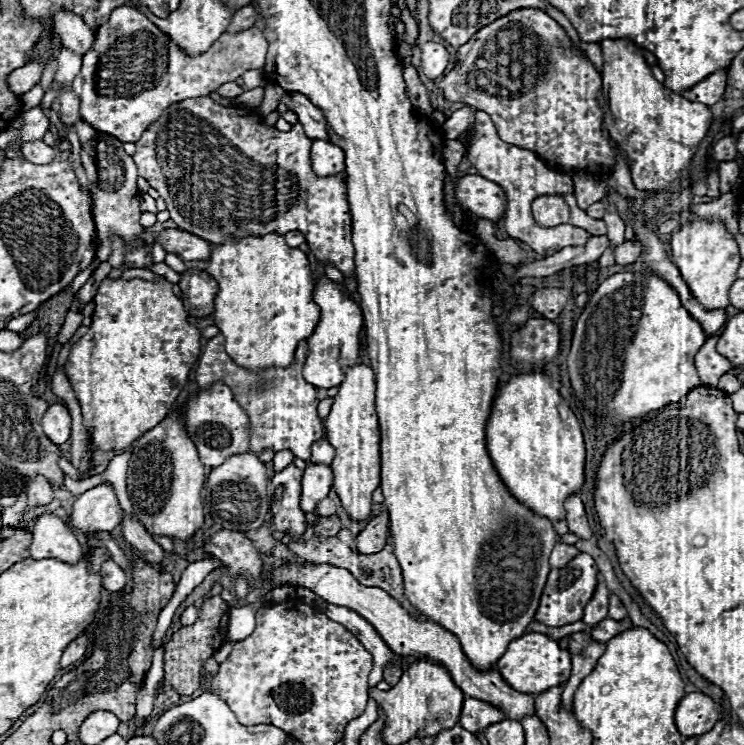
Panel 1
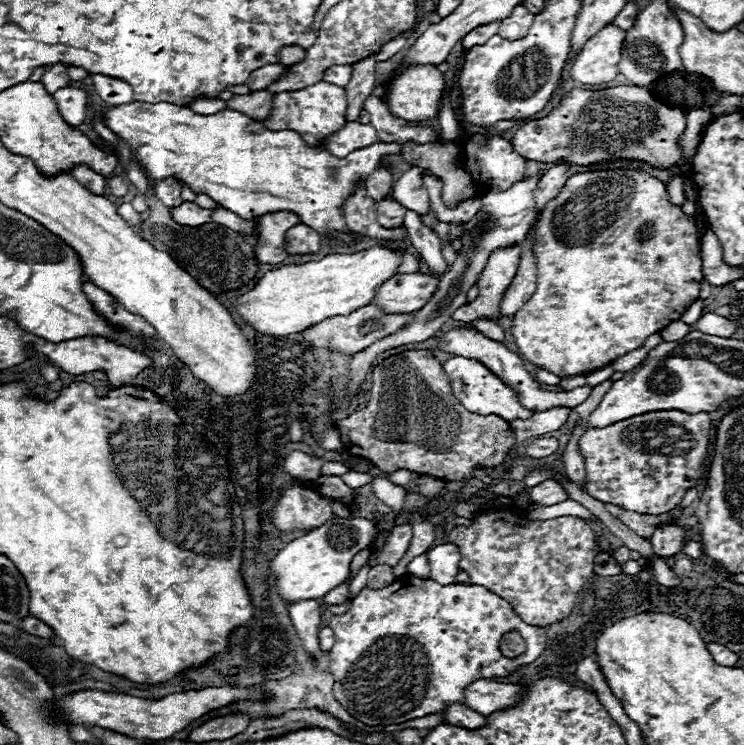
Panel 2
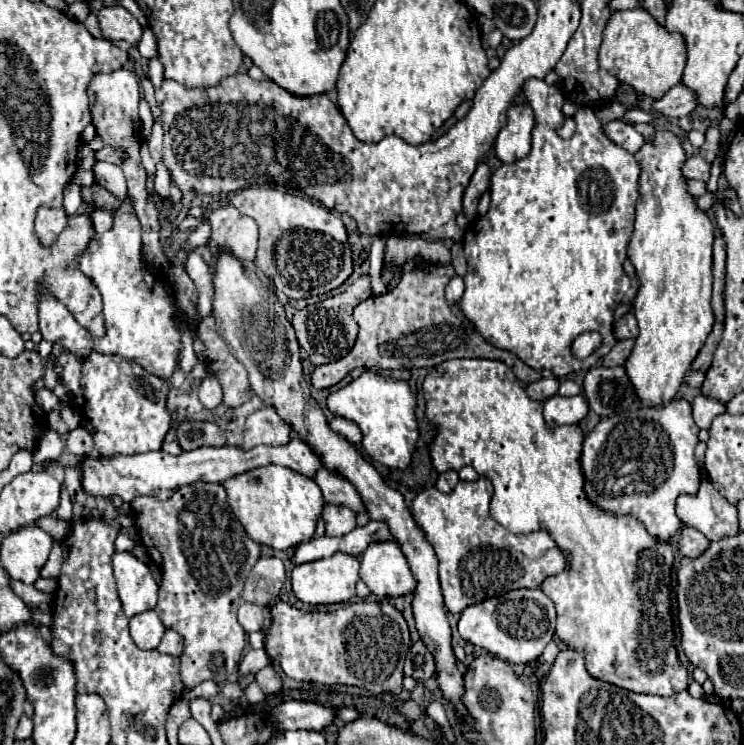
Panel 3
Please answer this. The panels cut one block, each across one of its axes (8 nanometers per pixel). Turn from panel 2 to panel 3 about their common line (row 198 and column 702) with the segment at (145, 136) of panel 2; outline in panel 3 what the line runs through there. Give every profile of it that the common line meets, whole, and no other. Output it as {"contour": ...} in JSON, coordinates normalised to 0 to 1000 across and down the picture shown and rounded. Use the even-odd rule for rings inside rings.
{"contour":[[[882,174],[879,191],[868,191],[852,212],[863,226],[863,271],[858,271],[844,344],[860,376],[860,389],[852,403],[860,448],[839,494],[860,540],[895,545],[909,532],[919,502],[927,497],[930,483],[938,478],[960,438],[954,411],[960,301],[922,258],[922,242],[914,234],[922,204],[909,180]],[[874,266],[884,271],[874,271]]]}

